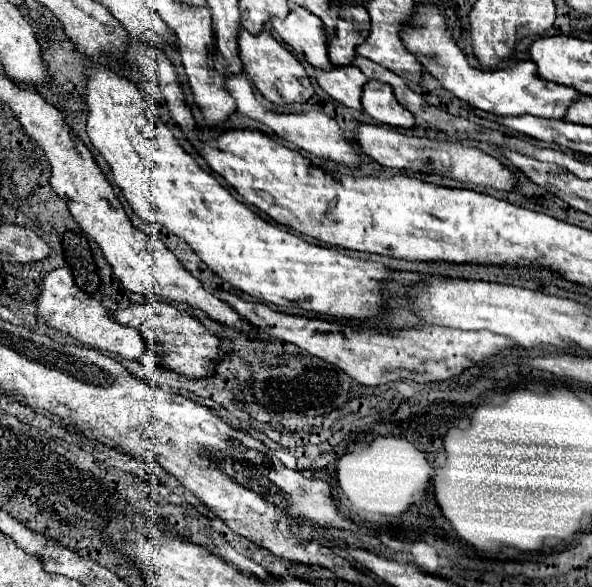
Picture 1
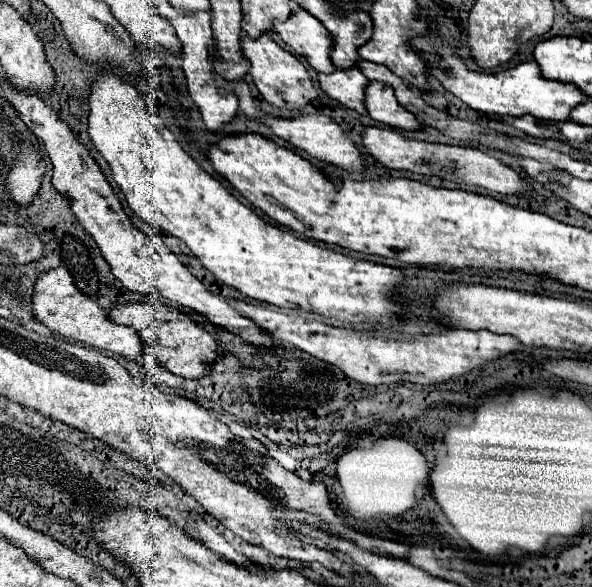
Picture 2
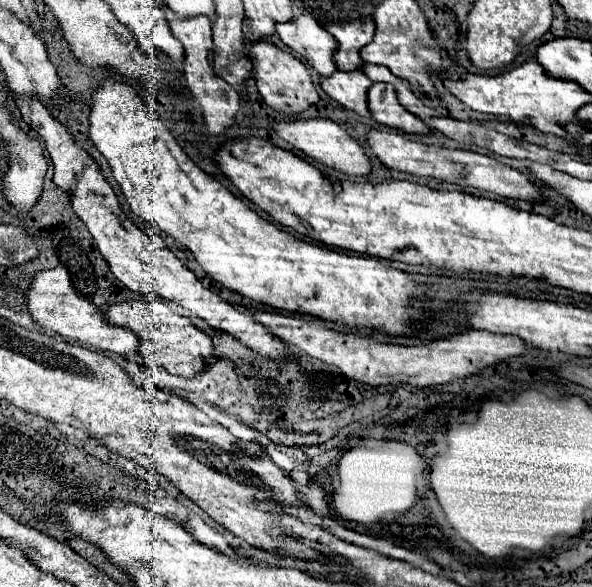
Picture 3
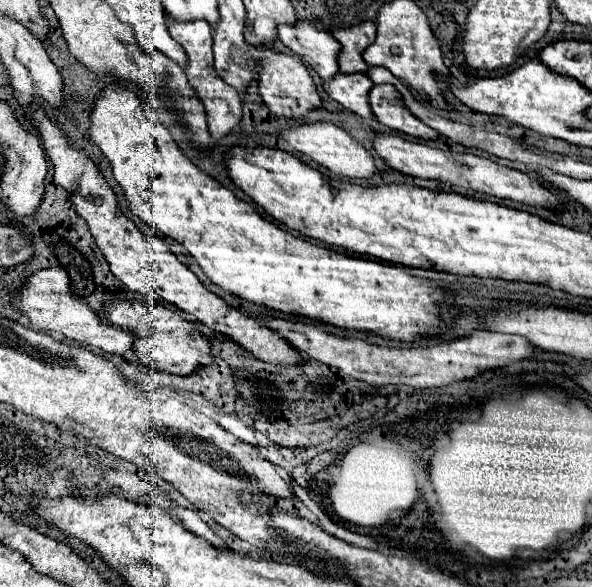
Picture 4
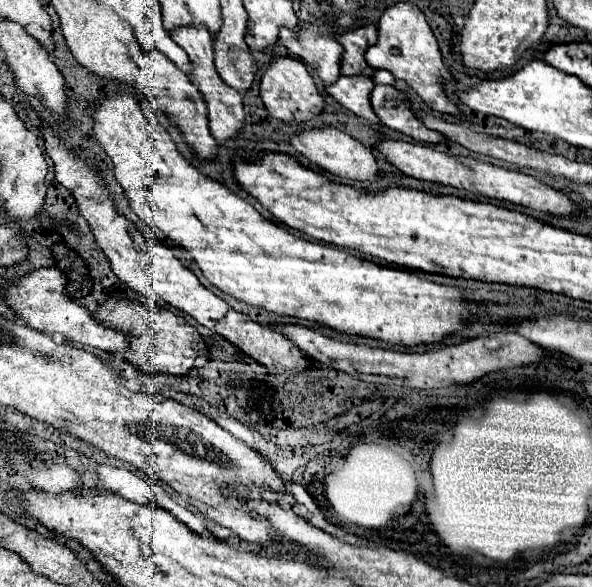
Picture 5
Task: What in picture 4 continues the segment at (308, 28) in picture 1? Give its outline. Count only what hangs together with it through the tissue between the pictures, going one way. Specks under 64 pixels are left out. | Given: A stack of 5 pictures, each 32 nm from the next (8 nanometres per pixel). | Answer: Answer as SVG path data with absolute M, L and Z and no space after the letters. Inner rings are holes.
M298 20L296 26L280 26L278 36L282 44L310 64L322 80L332 80L332 76L338 74L336 52L340 52L340 44L336 44L332 34L316 30L310 20Z

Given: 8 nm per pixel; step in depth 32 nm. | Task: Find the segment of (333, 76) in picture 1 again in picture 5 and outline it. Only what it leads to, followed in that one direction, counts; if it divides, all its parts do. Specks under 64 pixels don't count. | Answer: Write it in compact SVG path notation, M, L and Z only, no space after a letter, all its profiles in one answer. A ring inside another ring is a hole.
M340 76L336 84L326 86L326 92L356 116L380 124L380 118L374 114L370 106L372 88L374 82L366 76Z

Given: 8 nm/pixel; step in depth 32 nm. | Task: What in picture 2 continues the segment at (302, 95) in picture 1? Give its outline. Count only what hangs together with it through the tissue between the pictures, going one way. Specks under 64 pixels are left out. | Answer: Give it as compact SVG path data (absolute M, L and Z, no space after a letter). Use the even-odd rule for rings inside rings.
M268 34L252 40L250 36L242 36L242 50L246 60L250 62L250 76L260 92L260 96L276 106L276 108L288 108L288 110L298 110L304 108L306 104L310 104L312 100L316 100L316 90L312 86L312 80L308 76L308 70L304 68L304 64L292 56L290 52L282 50Z

